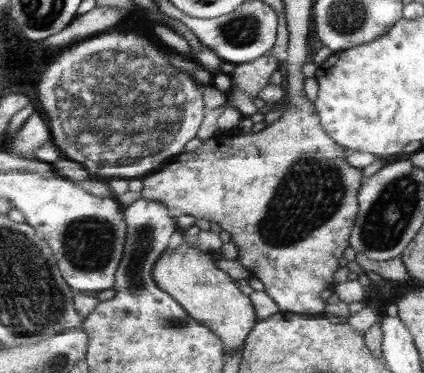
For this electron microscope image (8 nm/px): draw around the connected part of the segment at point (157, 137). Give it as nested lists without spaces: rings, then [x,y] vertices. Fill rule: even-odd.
[[[118,28],[76,42],[58,52],[42,76],[38,86],[40,103],[37,101],[35,104],[36,112],[44,116],[51,128],[53,138],[50,141],[60,152],[58,157],[82,163],[92,174],[106,178],[116,176],[144,180],[162,172],[185,152],[184,148],[190,140],[199,136],[208,112],[197,80],[184,71],[188,62],[198,61],[145,36]]]

